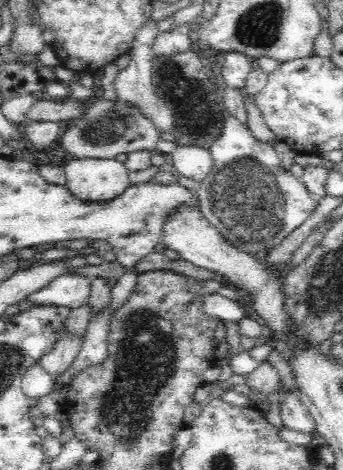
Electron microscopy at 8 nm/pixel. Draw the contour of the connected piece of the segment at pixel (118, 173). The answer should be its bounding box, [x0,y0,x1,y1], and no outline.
[61,159,131,204]

